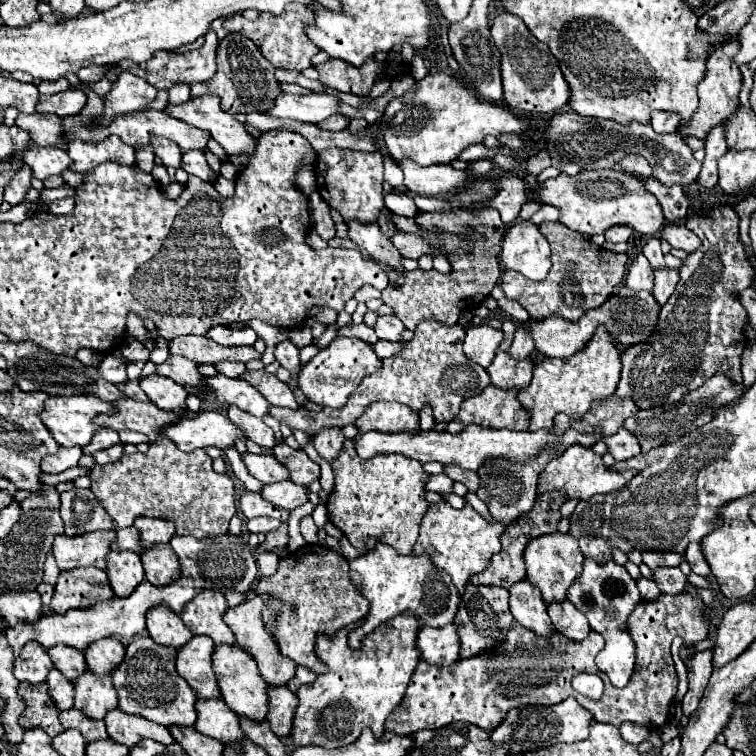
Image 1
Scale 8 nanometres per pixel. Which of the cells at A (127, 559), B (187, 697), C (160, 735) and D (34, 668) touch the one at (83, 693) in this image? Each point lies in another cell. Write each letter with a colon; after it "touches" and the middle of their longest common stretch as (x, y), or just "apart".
A: apart
B: touches (114, 689)
C: touches (108, 710)
D: apart

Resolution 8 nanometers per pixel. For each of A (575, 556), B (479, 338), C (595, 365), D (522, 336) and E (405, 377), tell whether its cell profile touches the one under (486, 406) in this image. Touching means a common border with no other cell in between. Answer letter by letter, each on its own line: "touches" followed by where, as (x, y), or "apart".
A: apart
B: apart
C: touches (524, 409)
D: apart
E: touches (467, 399)

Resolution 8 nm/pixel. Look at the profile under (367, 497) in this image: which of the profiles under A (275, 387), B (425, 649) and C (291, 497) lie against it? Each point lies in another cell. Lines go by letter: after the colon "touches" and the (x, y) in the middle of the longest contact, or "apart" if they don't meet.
A: apart
B: apart
C: apart

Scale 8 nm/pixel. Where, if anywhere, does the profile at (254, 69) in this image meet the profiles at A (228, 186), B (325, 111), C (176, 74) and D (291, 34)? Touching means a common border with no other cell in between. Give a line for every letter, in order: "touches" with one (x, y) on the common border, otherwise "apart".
A: apart
B: touches (275, 101)
C: touches (215, 68)
D: touches (256, 47)

